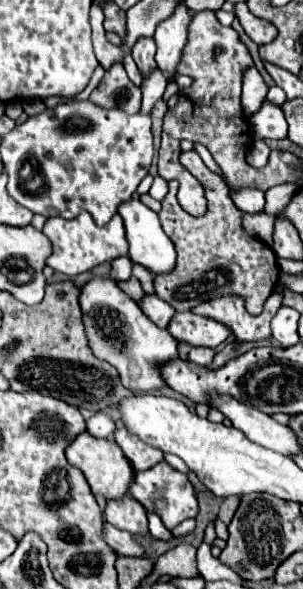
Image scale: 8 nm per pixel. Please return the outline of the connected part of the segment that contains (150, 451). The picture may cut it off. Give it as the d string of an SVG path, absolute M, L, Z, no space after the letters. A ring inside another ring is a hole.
M116 429L114 437L124 455L128 457L128 461L132 463L134 471L146 471L164 461L164 453L160 449L146 445L142 439L134 437L132 433L126 433L126 429Z

